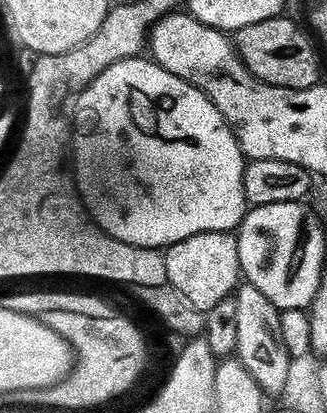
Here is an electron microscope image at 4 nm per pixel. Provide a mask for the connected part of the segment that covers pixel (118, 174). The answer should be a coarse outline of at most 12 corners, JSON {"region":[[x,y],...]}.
{"region":[[149,57],[85,83],[78,186],[133,246],[233,231],[244,155]]}

